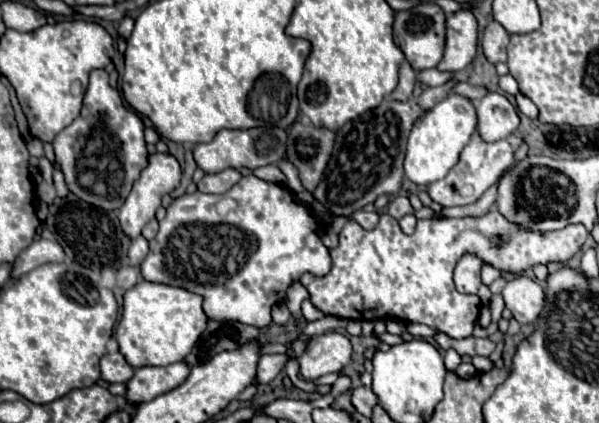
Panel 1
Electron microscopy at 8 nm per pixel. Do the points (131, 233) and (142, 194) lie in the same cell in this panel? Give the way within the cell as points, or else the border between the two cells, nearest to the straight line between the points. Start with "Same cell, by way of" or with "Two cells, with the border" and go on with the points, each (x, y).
Same cell, by way of (142, 219)

